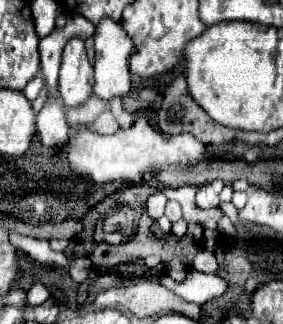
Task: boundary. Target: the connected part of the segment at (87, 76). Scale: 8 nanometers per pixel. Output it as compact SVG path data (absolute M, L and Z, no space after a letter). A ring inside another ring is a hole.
M74 37L66 43L60 67L60 95L64 105L80 107L94 95L94 71L88 63L84 41Z

